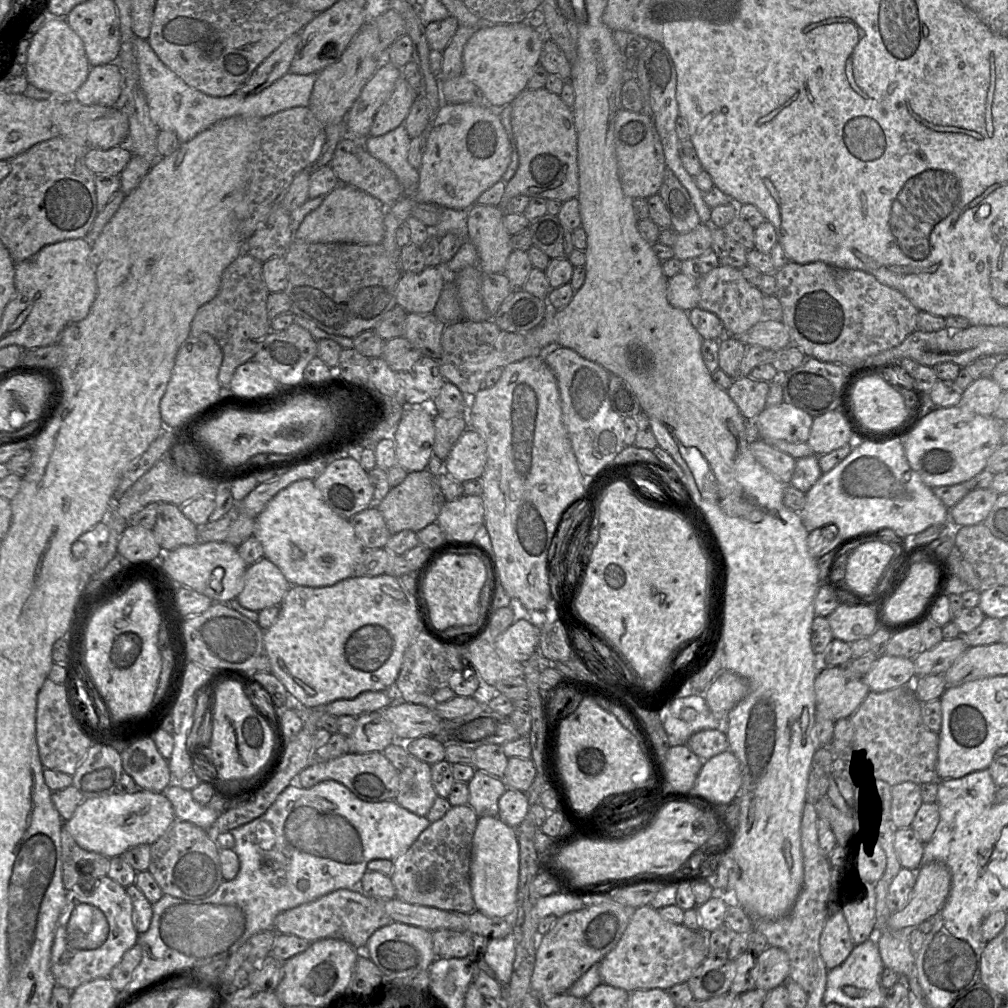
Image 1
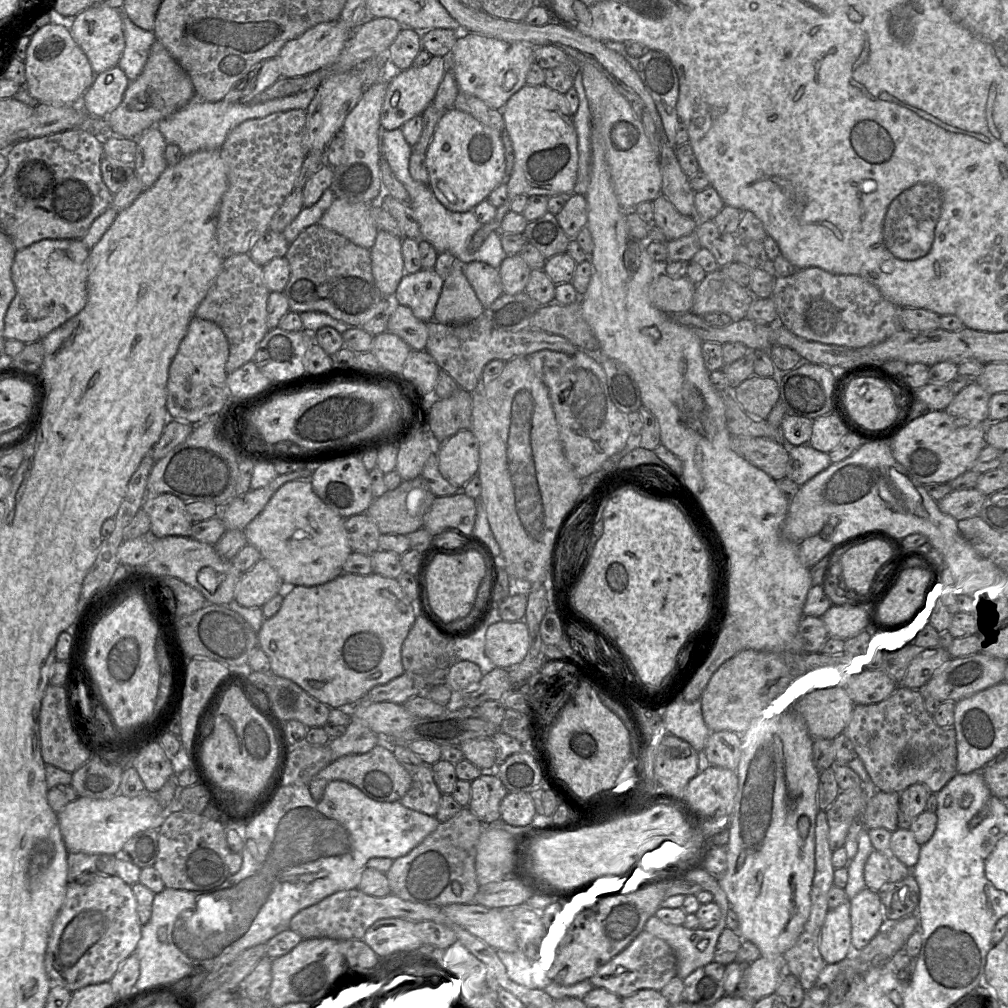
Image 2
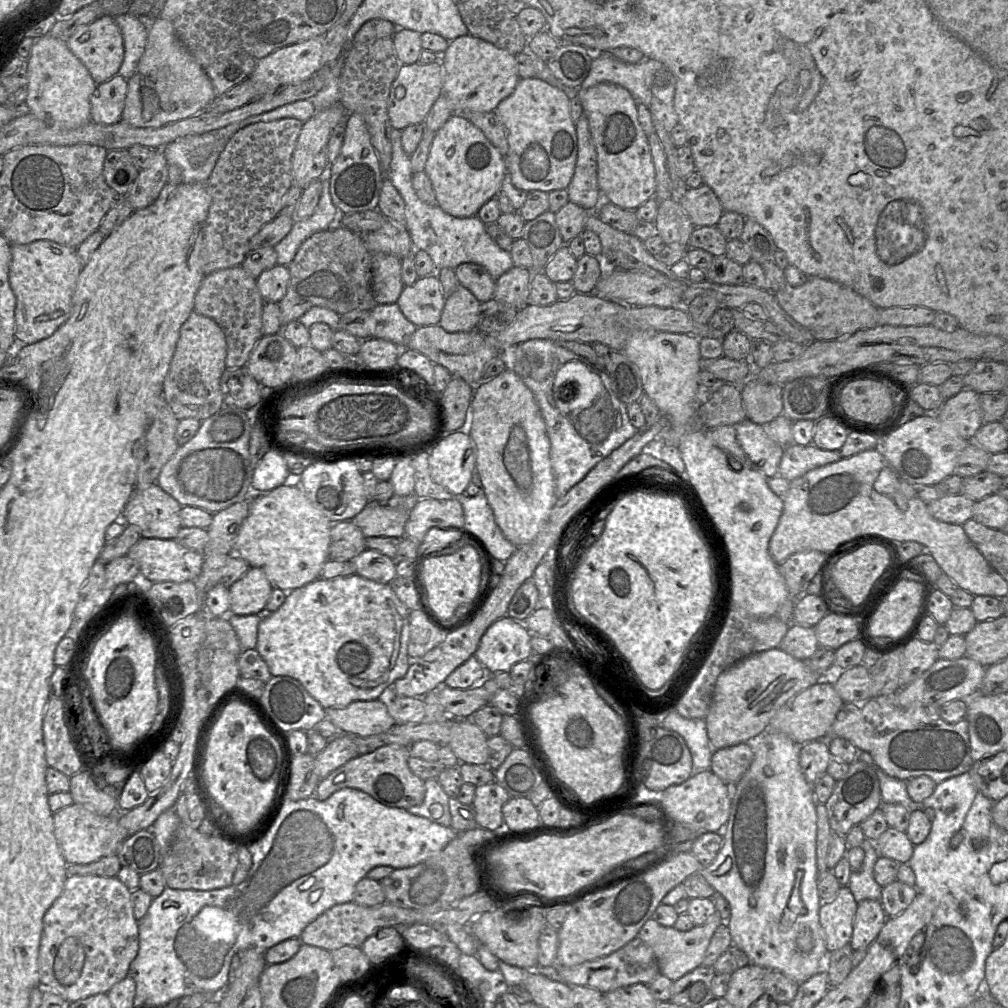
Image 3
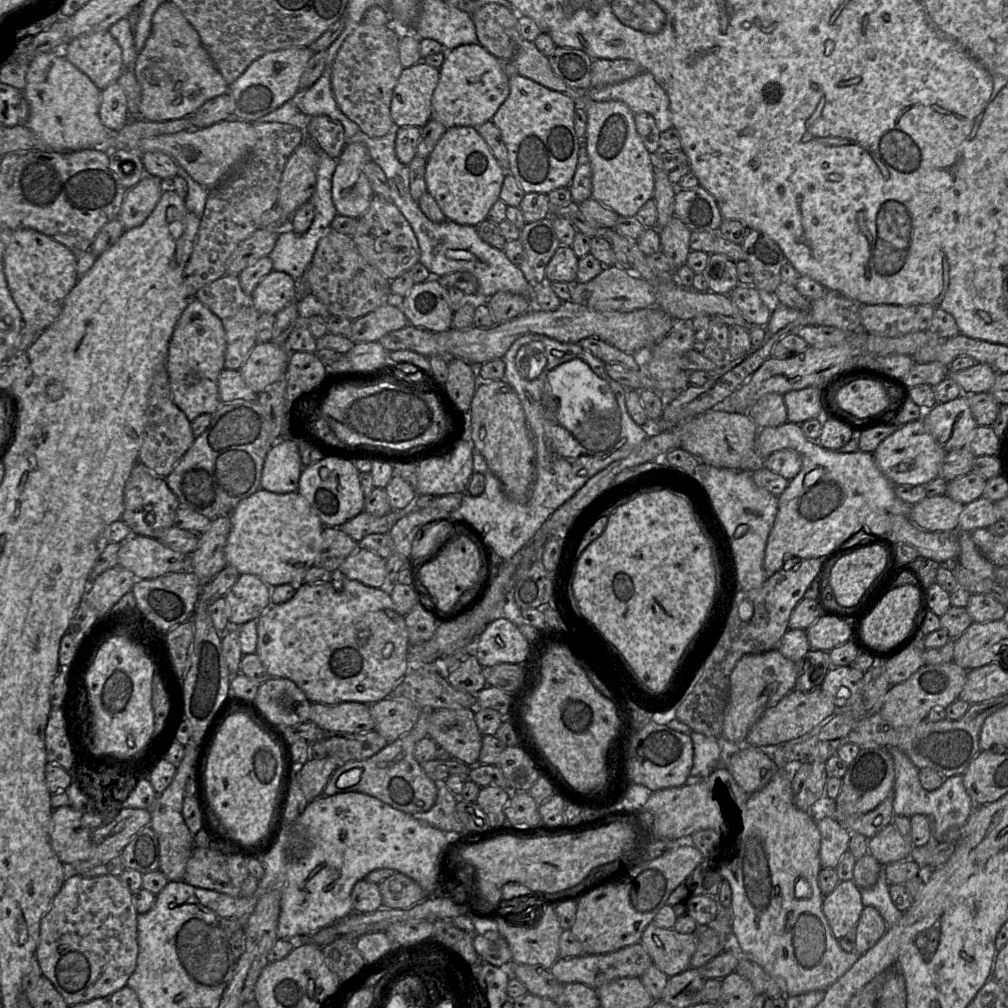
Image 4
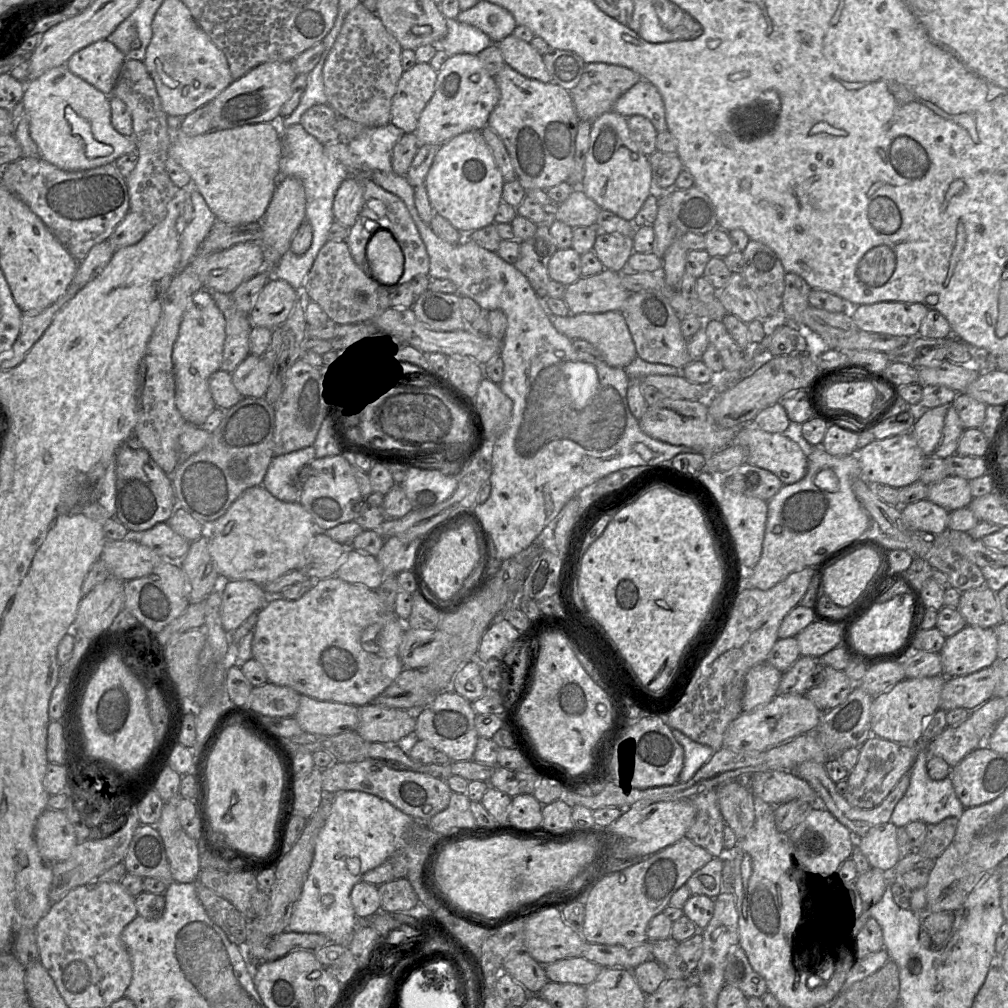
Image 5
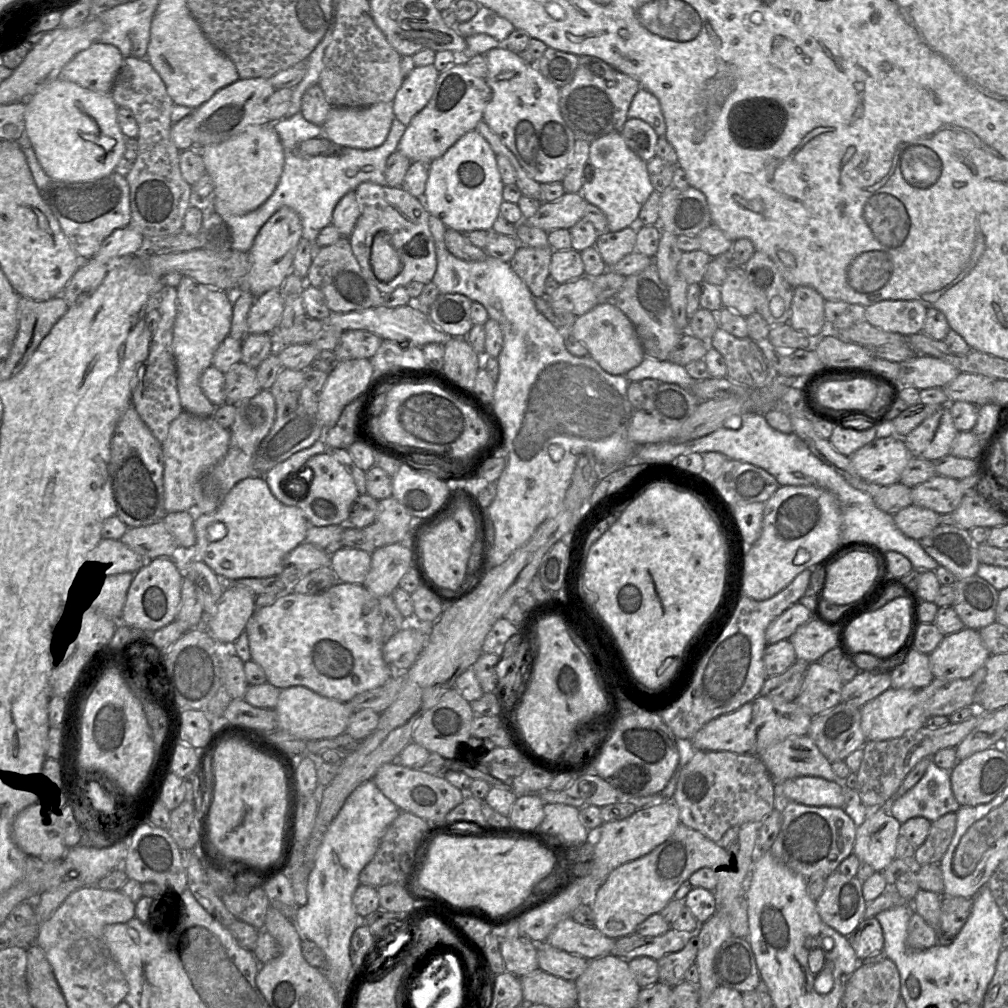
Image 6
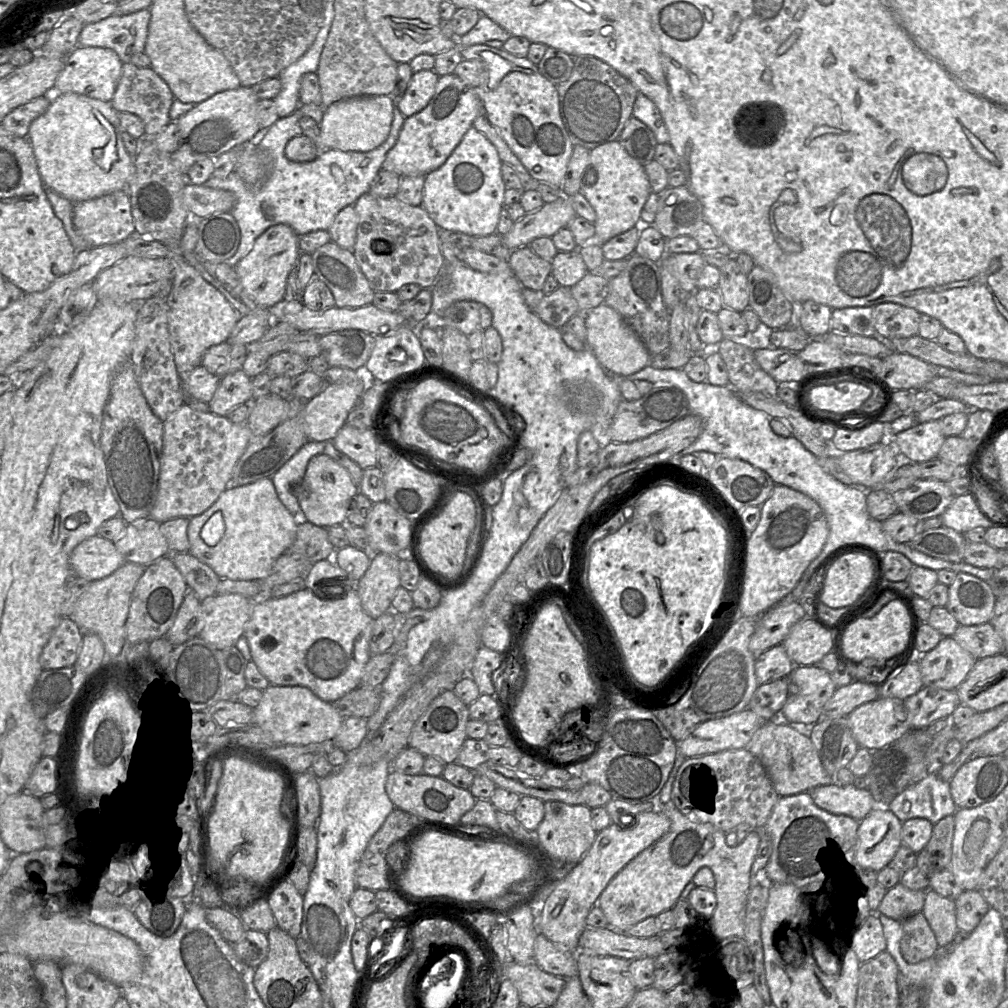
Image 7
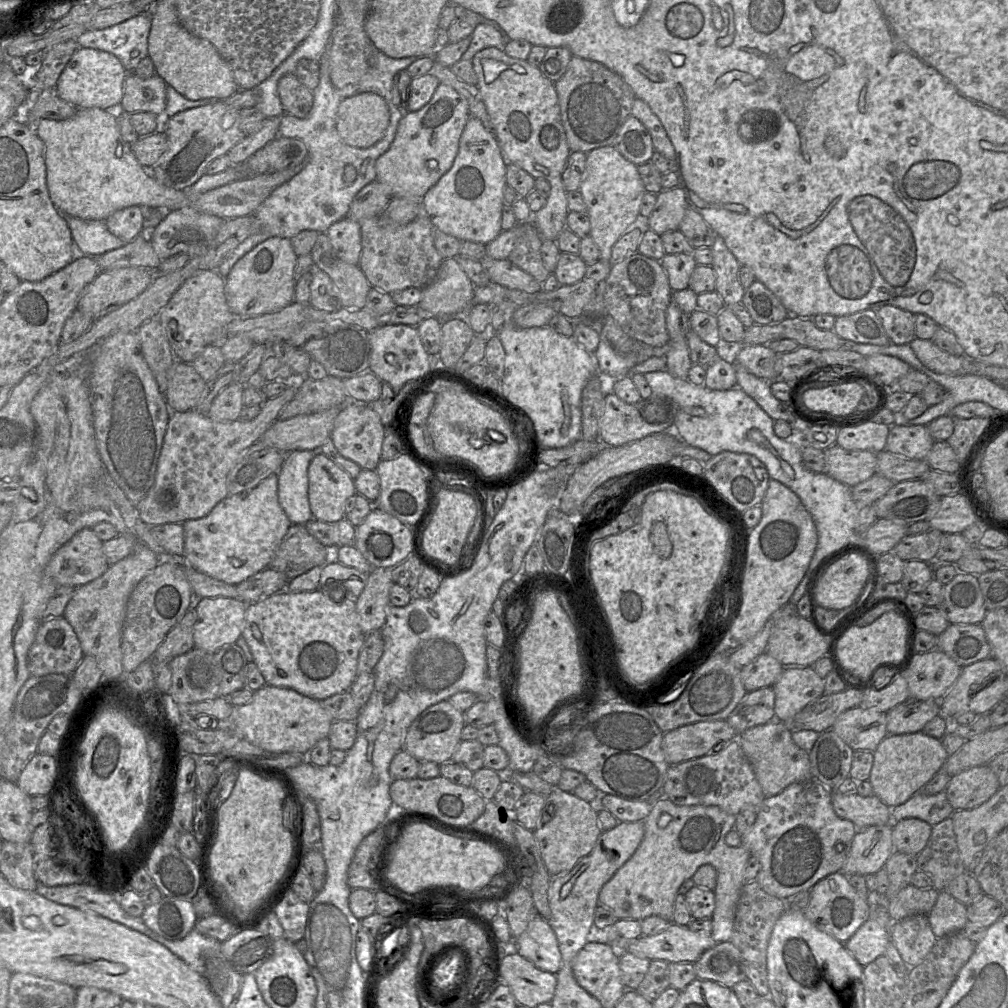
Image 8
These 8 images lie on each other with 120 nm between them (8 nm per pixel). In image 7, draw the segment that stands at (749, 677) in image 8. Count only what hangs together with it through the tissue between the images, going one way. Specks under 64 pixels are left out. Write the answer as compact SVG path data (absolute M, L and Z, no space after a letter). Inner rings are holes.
M783 644L762 653L755 661L755 674L759 685L787 678L794 669Z

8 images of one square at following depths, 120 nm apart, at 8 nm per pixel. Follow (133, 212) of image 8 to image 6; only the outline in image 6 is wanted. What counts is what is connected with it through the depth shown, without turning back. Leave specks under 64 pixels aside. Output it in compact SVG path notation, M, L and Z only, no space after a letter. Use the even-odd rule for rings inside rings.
M116 170L106 177L91 182L69 183L52 180L48 187L41 191L41 196L81 260L93 258L102 242L113 231L126 227L131 222L130 188L122 170Z

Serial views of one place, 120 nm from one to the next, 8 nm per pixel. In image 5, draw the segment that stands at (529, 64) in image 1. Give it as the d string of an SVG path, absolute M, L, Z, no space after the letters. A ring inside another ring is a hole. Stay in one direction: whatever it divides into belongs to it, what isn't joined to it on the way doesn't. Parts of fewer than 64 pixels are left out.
M461 53L450 56L437 73L433 96L423 109L412 133L415 134L418 147L426 144L442 145L454 136L470 131L481 131L488 124L488 118L500 98L500 91L492 76L475 54Z

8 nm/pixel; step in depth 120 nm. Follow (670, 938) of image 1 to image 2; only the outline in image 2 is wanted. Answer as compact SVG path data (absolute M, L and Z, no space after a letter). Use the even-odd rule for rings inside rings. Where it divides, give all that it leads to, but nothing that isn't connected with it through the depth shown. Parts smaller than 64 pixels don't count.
M643 930L620 953L598 967L589 981L595 988L603 988L624 998L642 989L660 991L676 976L676 957L672 948L663 939Z

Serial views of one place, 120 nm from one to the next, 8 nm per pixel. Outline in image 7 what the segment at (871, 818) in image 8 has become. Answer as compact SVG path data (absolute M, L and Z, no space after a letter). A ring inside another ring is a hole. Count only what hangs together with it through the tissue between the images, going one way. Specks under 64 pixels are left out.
M823 785L809 793L819 808L835 815L852 817L857 821L861 821L878 807L867 789L857 789L853 785Z

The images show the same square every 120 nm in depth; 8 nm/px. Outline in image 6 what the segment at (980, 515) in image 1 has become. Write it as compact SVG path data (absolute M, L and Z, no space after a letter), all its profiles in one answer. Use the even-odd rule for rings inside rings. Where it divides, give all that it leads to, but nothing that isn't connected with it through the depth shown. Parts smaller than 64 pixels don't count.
M909 505L893 515L897 527L908 537L920 541L939 525L937 512Z

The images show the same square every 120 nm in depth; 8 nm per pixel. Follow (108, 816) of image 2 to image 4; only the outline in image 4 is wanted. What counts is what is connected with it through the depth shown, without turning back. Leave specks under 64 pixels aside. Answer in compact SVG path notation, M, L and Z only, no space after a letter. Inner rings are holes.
M70 806L52 810L49 840L63 864L86 860L91 854L92 830L82 824L82 813Z

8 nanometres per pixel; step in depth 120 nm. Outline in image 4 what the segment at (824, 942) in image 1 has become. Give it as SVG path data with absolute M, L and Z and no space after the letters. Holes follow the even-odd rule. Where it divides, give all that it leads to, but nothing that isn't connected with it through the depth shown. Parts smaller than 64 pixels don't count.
M853 880L840 881L830 894L824 896L822 910L838 940L860 919L864 908L860 890Z

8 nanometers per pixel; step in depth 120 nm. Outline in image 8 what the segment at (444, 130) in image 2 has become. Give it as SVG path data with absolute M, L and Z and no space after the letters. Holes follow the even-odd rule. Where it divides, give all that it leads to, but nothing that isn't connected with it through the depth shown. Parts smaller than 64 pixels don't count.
M470 115L460 136L453 165L422 198L422 212L445 234L461 241L488 244L502 232L507 163L494 133Z

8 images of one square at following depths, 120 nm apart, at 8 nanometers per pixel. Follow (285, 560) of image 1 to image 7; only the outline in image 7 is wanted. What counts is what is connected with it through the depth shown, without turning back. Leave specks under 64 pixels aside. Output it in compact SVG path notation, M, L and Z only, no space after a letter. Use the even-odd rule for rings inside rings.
M271 477L226 488L206 511L188 519L188 552L207 564L220 579L263 579L270 573L276 559L293 543L299 518L301 516L294 515L279 499Z

